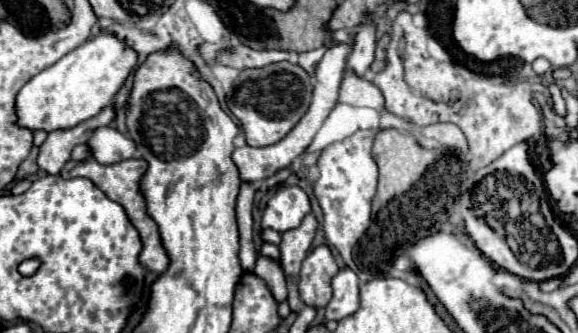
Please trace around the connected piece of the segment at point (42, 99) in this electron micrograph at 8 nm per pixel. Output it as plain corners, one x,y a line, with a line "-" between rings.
101,31
99,35
85,41
81,47
73,49
61,57
55,65
47,67
35,75
17,95
17,117
19,125
29,129
71,129
89,117
95,117
105,105
113,103
117,91
123,87
125,79
137,65
137,51
119,39
111,31

